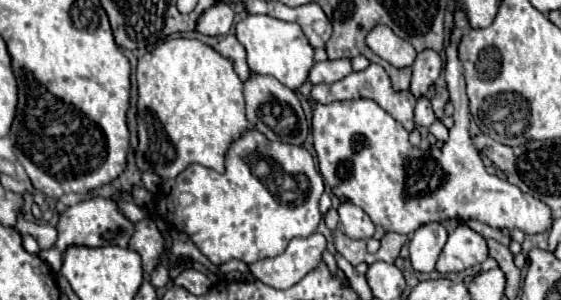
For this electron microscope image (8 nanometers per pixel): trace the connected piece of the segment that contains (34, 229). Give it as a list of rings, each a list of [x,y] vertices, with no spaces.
[[[19,217],[19,221],[17,221],[17,231],[23,233],[23,235],[25,235],[25,233],[27,233],[27,235],[33,235],[33,237],[37,239],[37,243],[39,243],[41,249],[53,247],[53,243],[55,243],[55,239],[57,239],[57,229],[55,229],[53,225],[49,225],[49,223],[35,225],[35,223],[25,221],[23,217]]]

